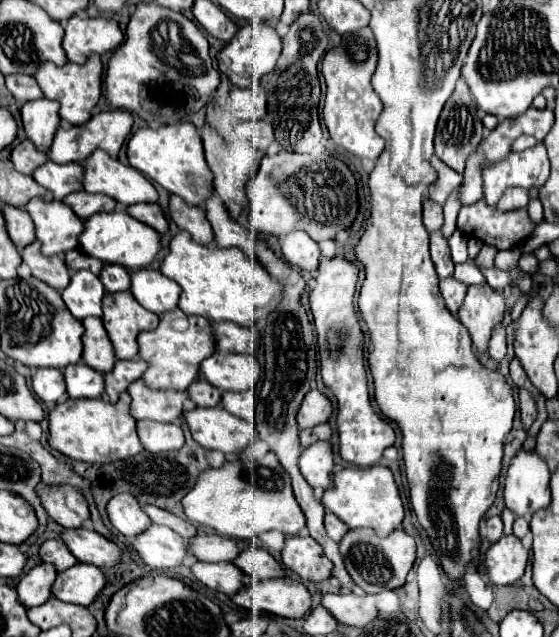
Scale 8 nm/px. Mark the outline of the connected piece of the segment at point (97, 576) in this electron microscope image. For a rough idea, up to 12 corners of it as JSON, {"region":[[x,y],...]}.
{"region":[[96,565],[58,573],[52,595],[88,607],[108,583]]}

